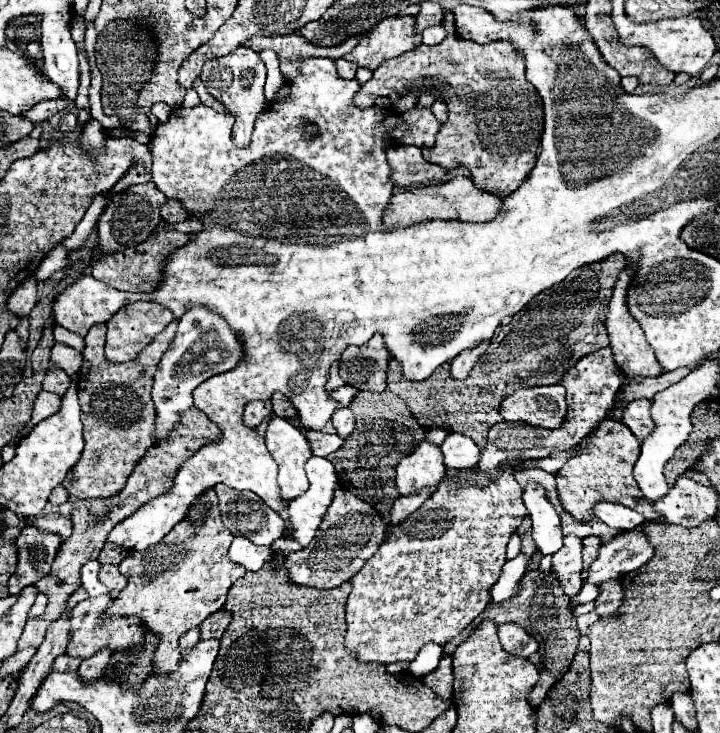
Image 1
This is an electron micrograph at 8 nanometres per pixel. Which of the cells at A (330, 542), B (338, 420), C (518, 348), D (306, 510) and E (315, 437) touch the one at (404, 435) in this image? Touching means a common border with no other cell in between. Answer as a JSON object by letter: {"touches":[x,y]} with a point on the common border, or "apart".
{"A":{"touches":[365,502]},"B":{"touches":[355,421]},"C":{"touches":[407,408]},"D":{"touches":[333,465]},"E":{"touches":[338,448]}}

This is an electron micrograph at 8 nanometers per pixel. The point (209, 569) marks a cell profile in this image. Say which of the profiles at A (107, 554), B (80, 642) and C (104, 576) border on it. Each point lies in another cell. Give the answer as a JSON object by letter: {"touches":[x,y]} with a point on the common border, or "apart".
{"A":{"touches":[122,558]},"B":{"touches":[125,615]},"C":{"touches":[125,576]}}

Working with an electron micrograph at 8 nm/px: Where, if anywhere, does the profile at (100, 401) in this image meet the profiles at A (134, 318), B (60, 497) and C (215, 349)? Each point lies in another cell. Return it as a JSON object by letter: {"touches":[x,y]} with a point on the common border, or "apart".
{"A":{"touches":[138,354]},"B":{"touches":[68,490]},"C":{"touches":[153,379]}}

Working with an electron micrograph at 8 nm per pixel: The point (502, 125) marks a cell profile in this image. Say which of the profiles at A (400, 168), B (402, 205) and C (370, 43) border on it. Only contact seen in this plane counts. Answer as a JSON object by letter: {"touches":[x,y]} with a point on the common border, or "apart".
{"A":{"touches":[433,162]},"B":{"touches":[486,190]},"C":{"touches":[397,56]}}

